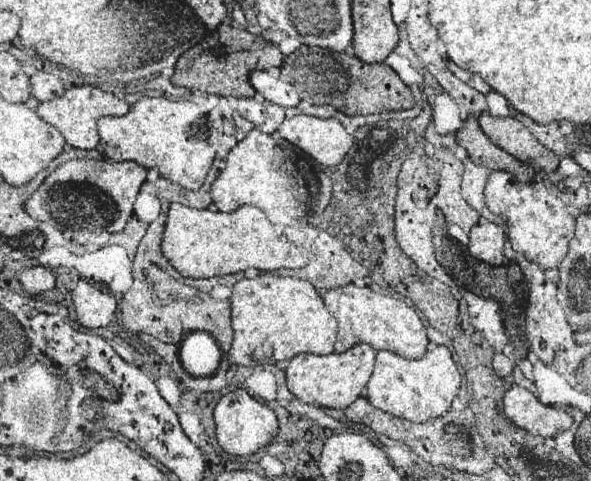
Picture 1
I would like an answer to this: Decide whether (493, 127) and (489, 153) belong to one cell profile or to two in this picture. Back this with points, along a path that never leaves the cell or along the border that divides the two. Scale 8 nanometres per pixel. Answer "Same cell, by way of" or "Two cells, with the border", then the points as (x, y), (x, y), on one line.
Two cells, with the border (478, 116), (481, 128), (491, 139), (491, 142), (494, 142), (499, 148), (503, 148), (503, 150), (515, 156), (517, 160), (536, 167), (538, 171)

